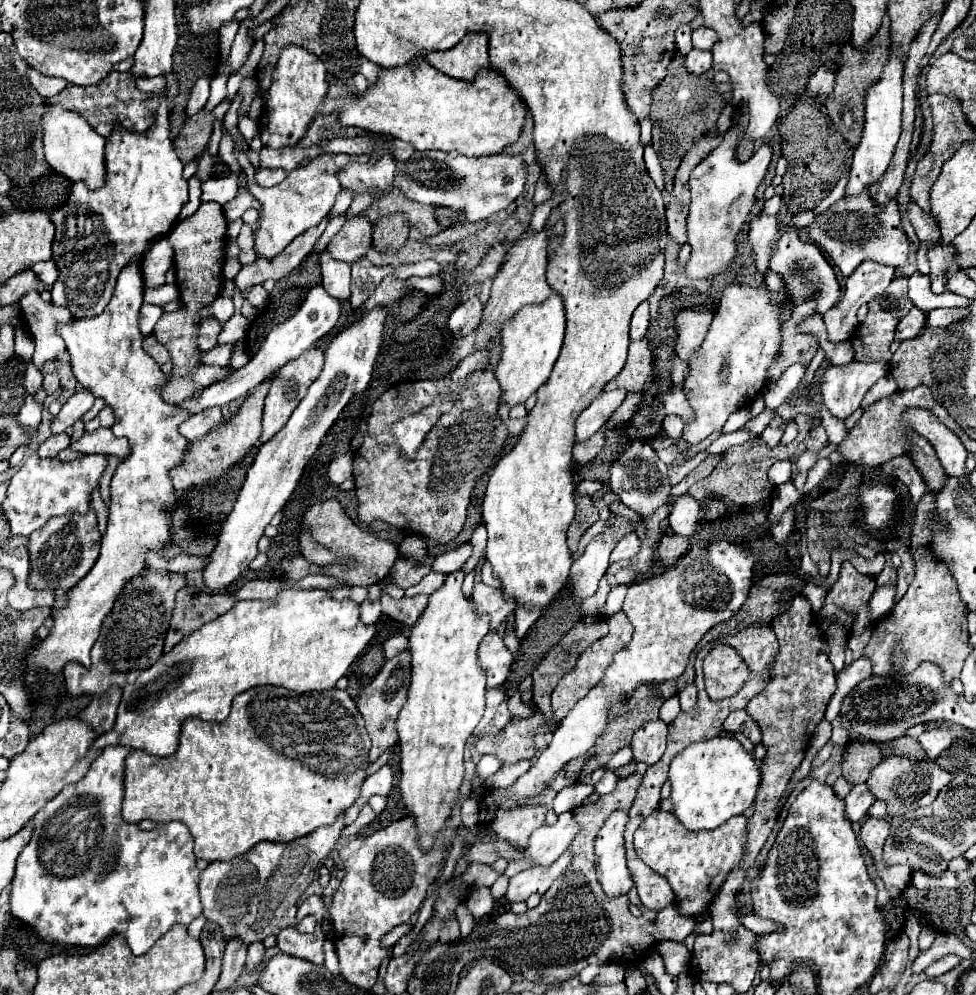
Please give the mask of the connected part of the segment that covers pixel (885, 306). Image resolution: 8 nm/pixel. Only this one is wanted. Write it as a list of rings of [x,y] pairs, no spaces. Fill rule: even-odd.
[[[906,276],[894,278],[884,294],[876,296],[874,300],[868,302],[868,316],[866,316],[866,320],[862,324],[858,324],[854,334],[850,336],[850,342],[854,346],[854,358],[860,360],[860,362],[890,362],[892,360],[890,344],[894,340],[894,330],[896,330],[898,322],[912,308],[914,308],[914,304],[908,298],[908,278]]]

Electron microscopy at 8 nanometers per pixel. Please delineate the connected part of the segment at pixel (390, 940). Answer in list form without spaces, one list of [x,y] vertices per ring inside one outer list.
[[[402,924],[402,926],[396,926],[388,936],[384,936],[384,944],[388,946],[394,946],[402,936],[406,936],[408,932],[412,930],[412,924]]]

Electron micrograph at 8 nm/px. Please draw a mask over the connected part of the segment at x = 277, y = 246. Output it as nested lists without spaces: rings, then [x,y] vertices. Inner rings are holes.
[[[322,154],[314,158],[308,166],[292,170],[286,180],[278,186],[272,188],[262,188],[254,184],[252,172],[248,172],[248,162],[244,160],[244,170],[248,174],[248,190],[254,198],[262,202],[262,214],[260,214],[260,228],[254,234],[254,248],[256,254],[272,260],[276,254],[280,254],[298,234],[306,232],[308,228],[316,226],[328,212],[332,210],[338,192],[342,190],[342,184],[338,180],[338,172],[346,168],[350,162],[360,162],[366,164],[370,162],[372,156],[362,154],[362,156],[350,156],[350,154]]]

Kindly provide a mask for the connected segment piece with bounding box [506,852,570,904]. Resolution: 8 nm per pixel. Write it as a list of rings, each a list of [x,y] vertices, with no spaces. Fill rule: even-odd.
[[[570,852],[560,856],[548,868],[536,866],[536,868],[530,868],[530,870],[524,870],[524,872],[516,874],[514,878],[510,878],[506,900],[510,904],[514,904],[514,902],[528,900],[530,894],[544,894],[552,886],[552,882],[566,870],[568,864],[570,864]]]

